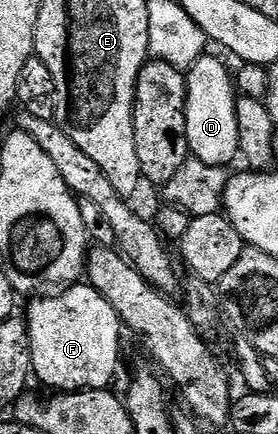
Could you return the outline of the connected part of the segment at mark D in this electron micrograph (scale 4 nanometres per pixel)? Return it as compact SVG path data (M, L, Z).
M210 54L203 55L201 61L189 69L186 77L186 133L193 159L226 166L233 156L239 155L234 113L236 92L231 85L230 88L225 78L218 76L218 64Z

